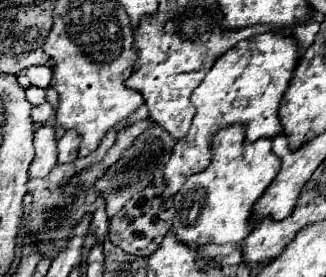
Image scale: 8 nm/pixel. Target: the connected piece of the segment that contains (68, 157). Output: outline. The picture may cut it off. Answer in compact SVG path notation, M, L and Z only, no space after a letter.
M69 129L57 143L59 147L59 163L73 163L77 159L77 151L79 151L79 143L81 137L77 131Z

